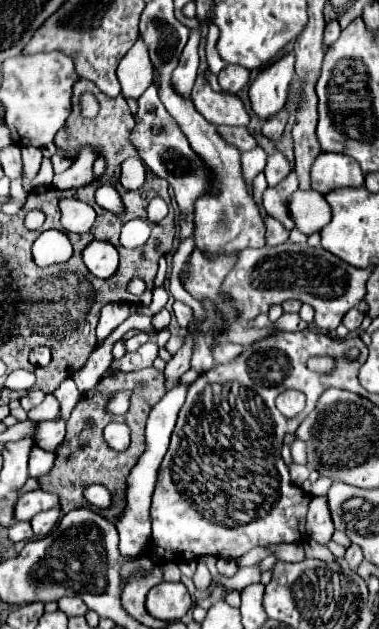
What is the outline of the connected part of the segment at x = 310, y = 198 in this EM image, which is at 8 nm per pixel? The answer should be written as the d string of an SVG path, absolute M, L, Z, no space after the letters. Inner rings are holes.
M310 189L310 191L294 191L288 199L290 217L296 223L296 229L310 235L320 231L324 225L330 223L332 209L326 203L324 195Z

